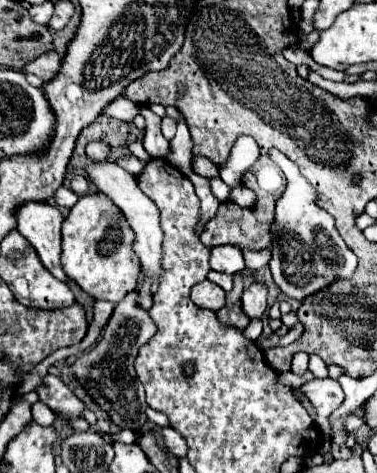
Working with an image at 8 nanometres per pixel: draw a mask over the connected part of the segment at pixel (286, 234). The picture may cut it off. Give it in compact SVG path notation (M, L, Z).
M270 149L270 159L284 171L288 179L288 187L276 203L270 271L276 285L288 299L304 301L306 297L332 285L336 279L352 277L358 261L336 231L334 219L316 205L314 189L300 175L298 167L290 159L286 159L286 155L278 149Z

